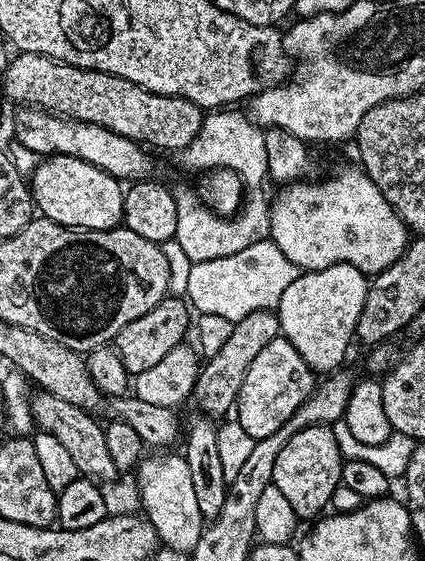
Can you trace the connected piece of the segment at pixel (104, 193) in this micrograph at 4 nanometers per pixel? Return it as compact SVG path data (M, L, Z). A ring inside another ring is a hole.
M64 153L44 156L30 174L29 184L34 208L53 223L78 229L120 228L125 192L120 178L109 175L93 163L85 163L85 159Z

